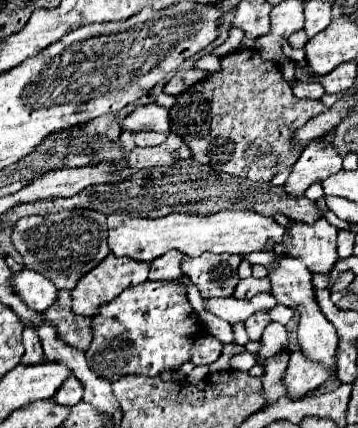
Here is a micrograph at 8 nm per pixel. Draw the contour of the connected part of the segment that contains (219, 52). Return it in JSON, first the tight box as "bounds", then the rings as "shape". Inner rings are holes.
{"bounds":[211,28,245,56],"shape":[[[233,28],[233,30],[229,30],[227,40],[225,40],[221,46],[217,46],[211,54],[213,54],[213,56],[225,56],[225,54],[231,54],[231,52],[235,52],[235,50],[241,48],[243,38],[245,38],[245,32],[239,30],[239,28]]]}

